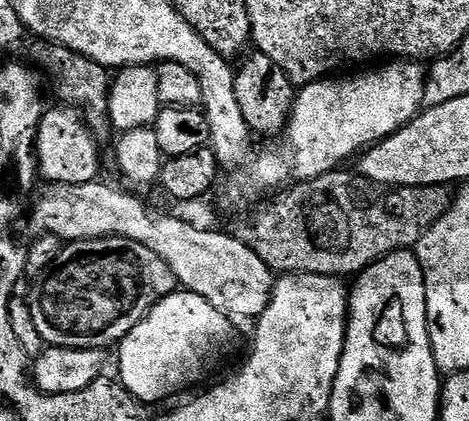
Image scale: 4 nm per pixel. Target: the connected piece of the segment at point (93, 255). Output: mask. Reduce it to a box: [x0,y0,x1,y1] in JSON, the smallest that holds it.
[26,239,178,349]

